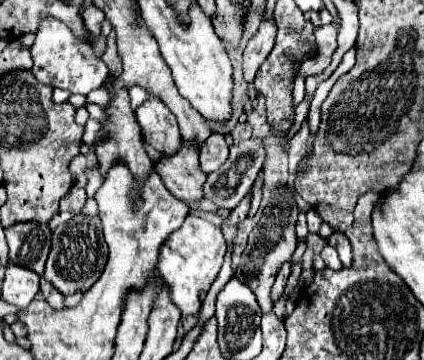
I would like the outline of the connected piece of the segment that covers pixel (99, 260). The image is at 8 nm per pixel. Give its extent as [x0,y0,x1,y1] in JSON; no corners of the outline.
[43,214,109,296]

